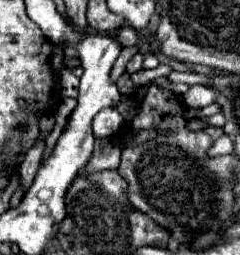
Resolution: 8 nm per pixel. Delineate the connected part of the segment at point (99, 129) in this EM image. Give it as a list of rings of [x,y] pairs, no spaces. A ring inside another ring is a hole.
[[[105,107],[103,111],[99,111],[93,119],[93,135],[95,137],[111,137],[119,131],[119,127],[125,123],[125,119],[121,117],[121,113],[117,111],[117,107]]]

